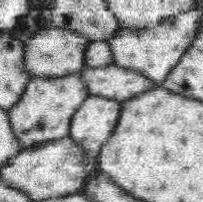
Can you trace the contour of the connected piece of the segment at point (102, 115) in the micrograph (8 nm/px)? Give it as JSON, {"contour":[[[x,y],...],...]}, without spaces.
{"contour":[[[89,96],[73,114],[68,137],[77,141],[92,159],[97,160],[100,149],[117,127],[121,104],[105,96]]]}

